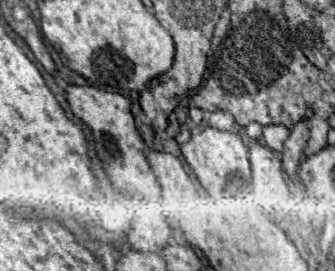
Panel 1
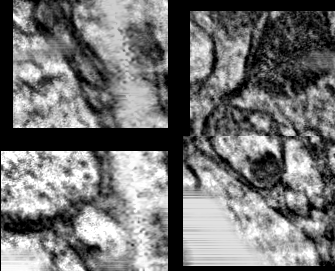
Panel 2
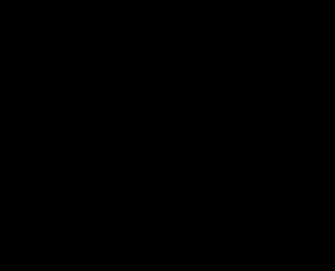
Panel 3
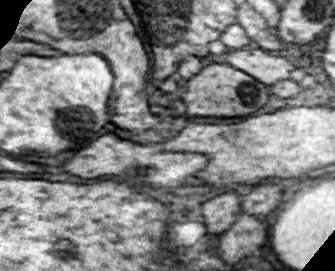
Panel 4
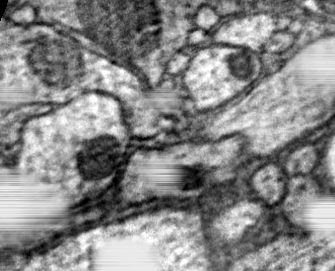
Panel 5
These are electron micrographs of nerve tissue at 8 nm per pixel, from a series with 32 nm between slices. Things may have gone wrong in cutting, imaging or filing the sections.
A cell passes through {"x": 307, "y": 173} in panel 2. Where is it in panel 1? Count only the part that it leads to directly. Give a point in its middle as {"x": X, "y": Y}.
{"x": 268, "y": 186}

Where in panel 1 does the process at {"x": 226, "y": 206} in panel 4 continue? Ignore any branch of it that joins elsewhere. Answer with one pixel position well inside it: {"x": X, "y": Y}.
{"x": 148, "y": 233}

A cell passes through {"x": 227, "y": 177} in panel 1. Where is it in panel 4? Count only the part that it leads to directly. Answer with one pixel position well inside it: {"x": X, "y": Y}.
{"x": 221, "y": 89}

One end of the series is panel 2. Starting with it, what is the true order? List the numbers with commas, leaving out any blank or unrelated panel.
2, 5, 1, 4

